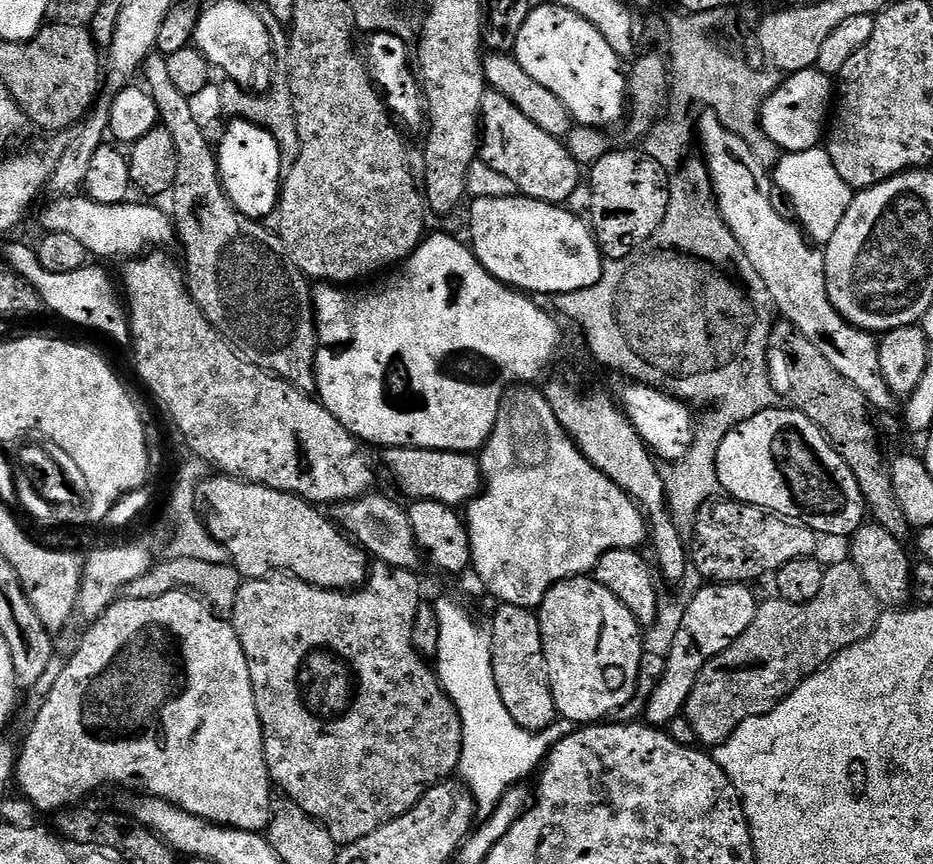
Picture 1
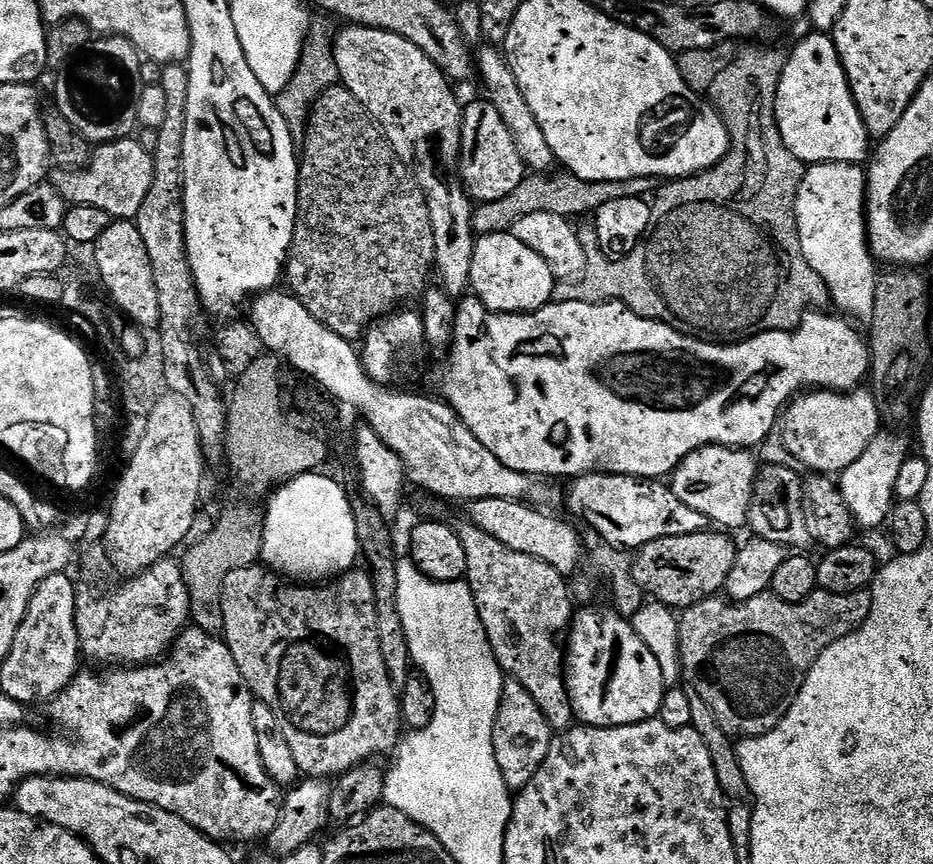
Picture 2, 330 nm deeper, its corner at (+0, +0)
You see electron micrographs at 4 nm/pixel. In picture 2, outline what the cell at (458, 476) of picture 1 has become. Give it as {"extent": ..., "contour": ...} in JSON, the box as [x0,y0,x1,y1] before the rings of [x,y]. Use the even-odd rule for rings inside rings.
{"extent":[568,472,710,550],"contour":[[[588,472],[569,484],[572,484],[568,488],[569,510],[576,516],[584,516],[585,522],[596,528],[599,539],[616,548],[638,550],[658,538],[706,532],[710,528],[709,520],[698,510],[690,510],[660,478]]]}

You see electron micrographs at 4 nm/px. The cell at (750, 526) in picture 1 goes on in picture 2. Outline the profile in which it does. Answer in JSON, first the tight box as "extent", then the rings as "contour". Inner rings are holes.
{"extent":[634,530,738,610],"contour":[[[709,530],[658,538],[635,553],[634,582],[653,601],[667,604],[673,610],[683,610],[715,597],[723,589],[736,561],[738,544],[728,536],[731,535],[724,530]]]}

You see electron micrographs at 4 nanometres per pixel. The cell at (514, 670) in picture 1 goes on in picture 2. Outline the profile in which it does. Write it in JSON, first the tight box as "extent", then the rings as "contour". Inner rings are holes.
{"extent":[494,678,554,789],"contour":[[[511,678],[505,679],[494,722],[494,754],[498,758],[498,770],[502,770],[502,778],[508,783],[509,789],[525,788],[530,778],[538,774],[542,762],[546,762],[553,735],[554,729],[546,722],[542,710],[538,710],[538,702],[530,698],[526,686]]]}

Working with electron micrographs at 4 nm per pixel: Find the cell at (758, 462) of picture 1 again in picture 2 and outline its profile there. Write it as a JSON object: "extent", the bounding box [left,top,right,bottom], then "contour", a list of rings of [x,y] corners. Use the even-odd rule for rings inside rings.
{"extent":[670,444,758,530],"contour":[[[707,444],[705,448],[695,448],[691,454],[680,462],[676,471],[671,473],[670,487],[674,494],[690,510],[698,510],[713,525],[719,526],[724,530],[733,530],[732,528],[744,528],[748,523],[748,507],[752,501],[752,491],[756,485],[756,474],[758,463],[752,457],[751,451],[742,448],[723,448],[721,444]]]}

